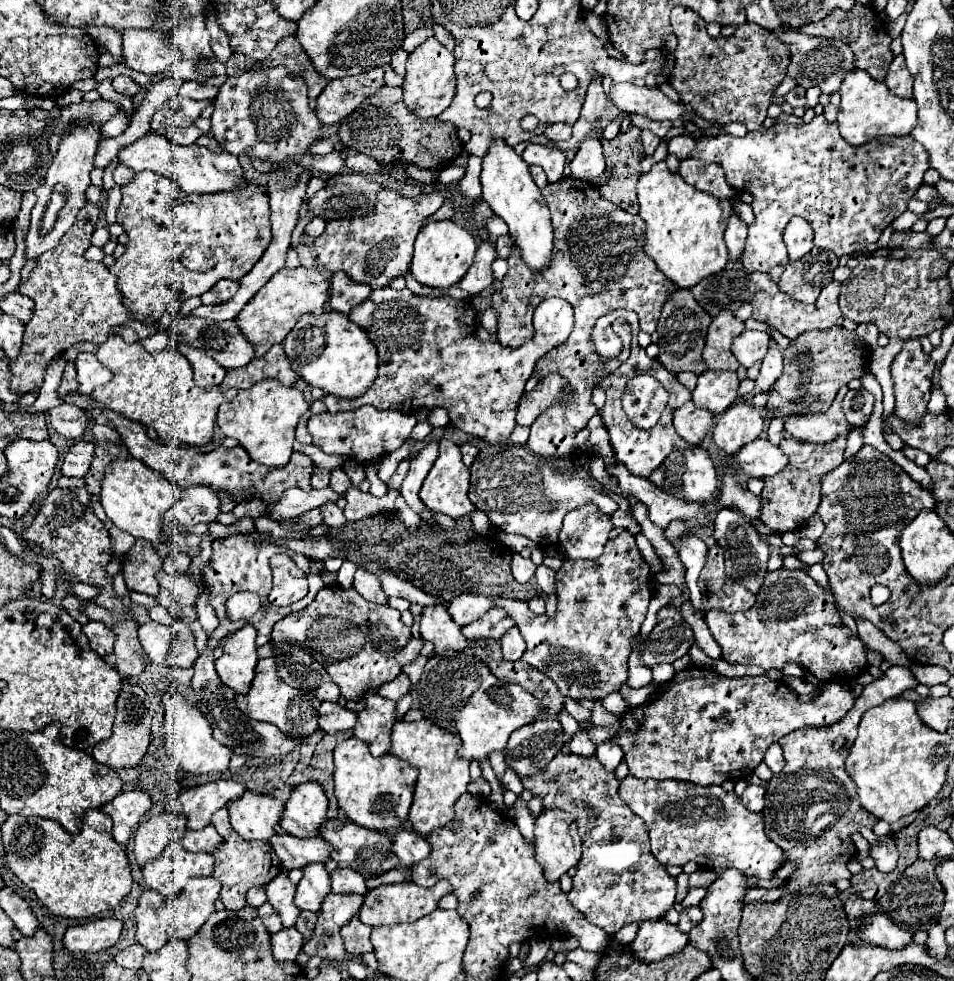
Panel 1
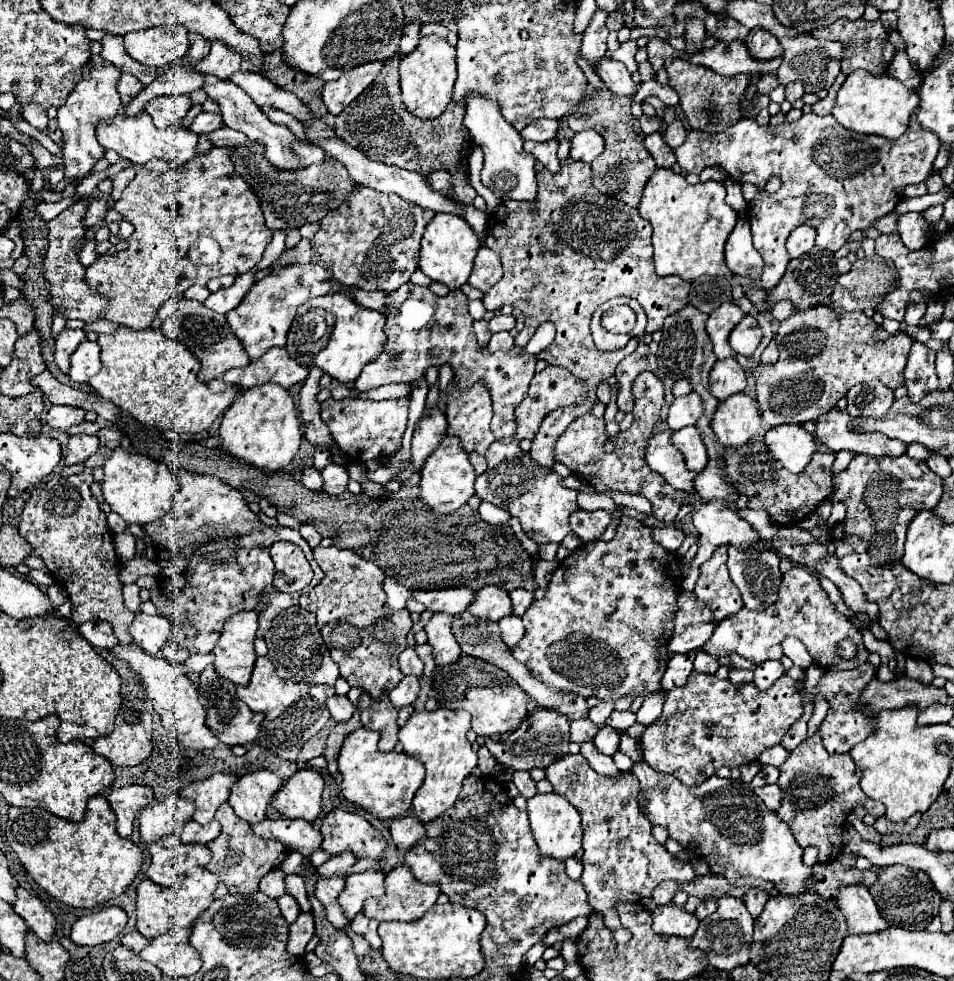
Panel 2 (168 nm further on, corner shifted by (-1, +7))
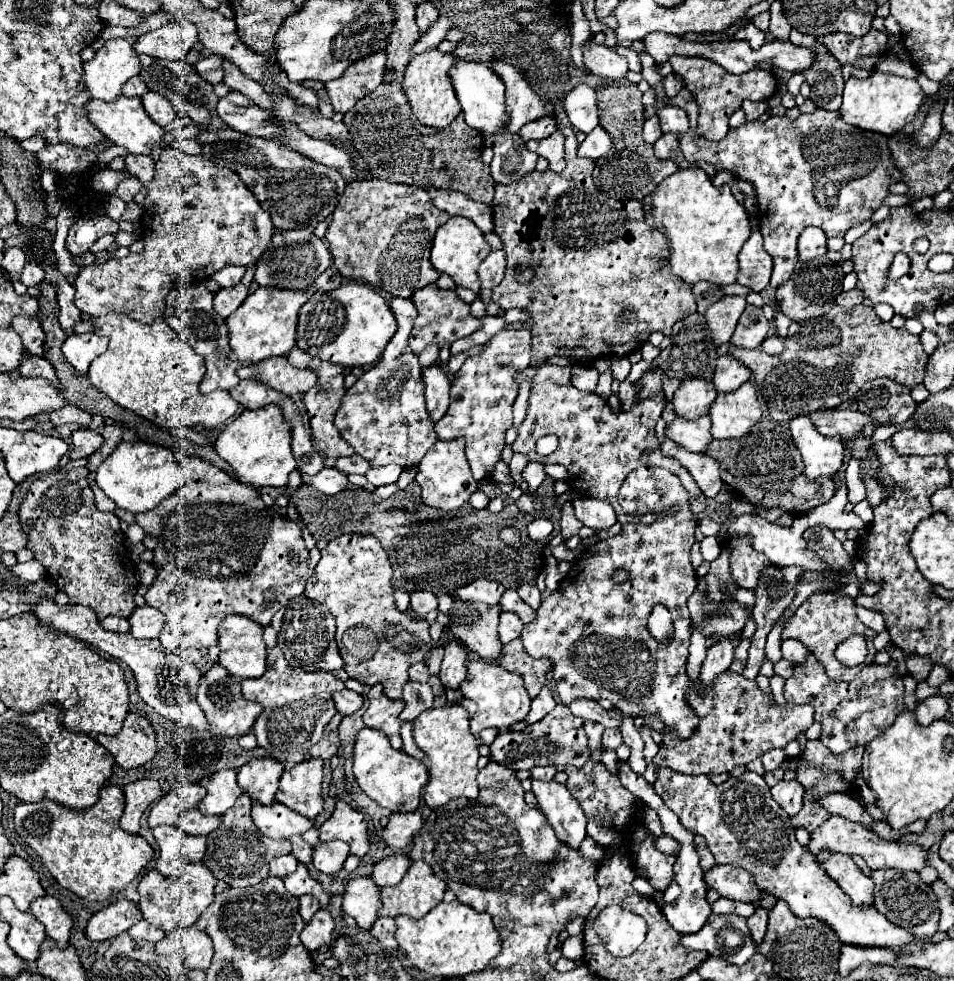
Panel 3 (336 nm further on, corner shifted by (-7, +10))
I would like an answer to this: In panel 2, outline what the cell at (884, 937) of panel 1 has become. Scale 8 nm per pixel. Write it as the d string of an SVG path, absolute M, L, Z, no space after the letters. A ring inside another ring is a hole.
M842 883L838 887L836 905L848 921L848 933L878 933L888 929L888 923L878 913L874 899L864 885Z

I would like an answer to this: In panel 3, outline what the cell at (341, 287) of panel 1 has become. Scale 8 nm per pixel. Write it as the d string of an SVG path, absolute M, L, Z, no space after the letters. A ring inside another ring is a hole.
M400 296L390 298L388 306L396 316L398 330L382 352L380 362L366 370L358 382L346 390L342 406L336 410L334 424L356 454L360 454L372 466L400 464L404 468L412 468L418 466L422 456L436 442L436 432L434 426L426 422L422 368L406 344L418 312L412 300Z

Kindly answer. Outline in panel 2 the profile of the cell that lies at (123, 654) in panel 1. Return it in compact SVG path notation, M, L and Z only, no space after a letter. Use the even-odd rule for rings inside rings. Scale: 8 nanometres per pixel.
M82 469L70 477L50 477L42 481L24 503L18 531L32 545L32 555L40 557L54 581L62 585L72 601L70 621L80 625L90 619L108 621L122 643L132 643L128 633L134 613L124 607L122 583L118 579L120 561L114 553L106 515L98 509L90 493L92 469Z

